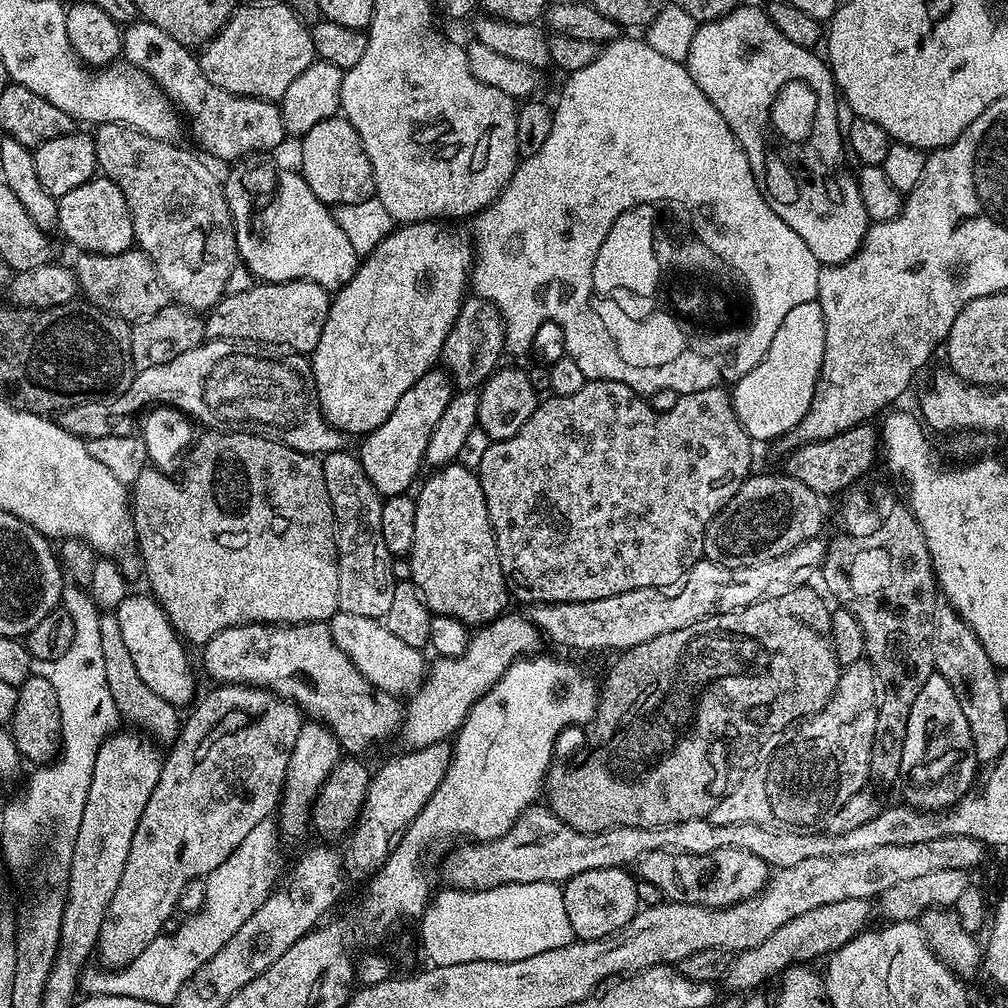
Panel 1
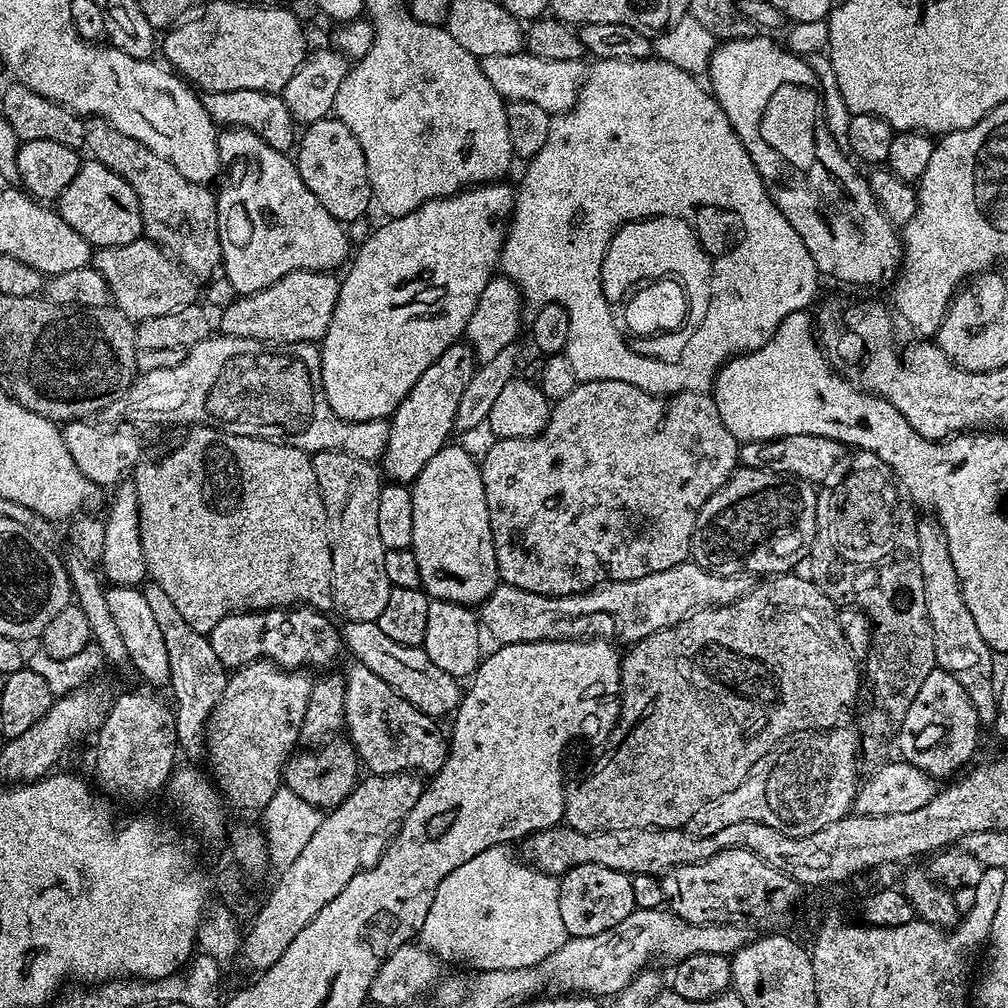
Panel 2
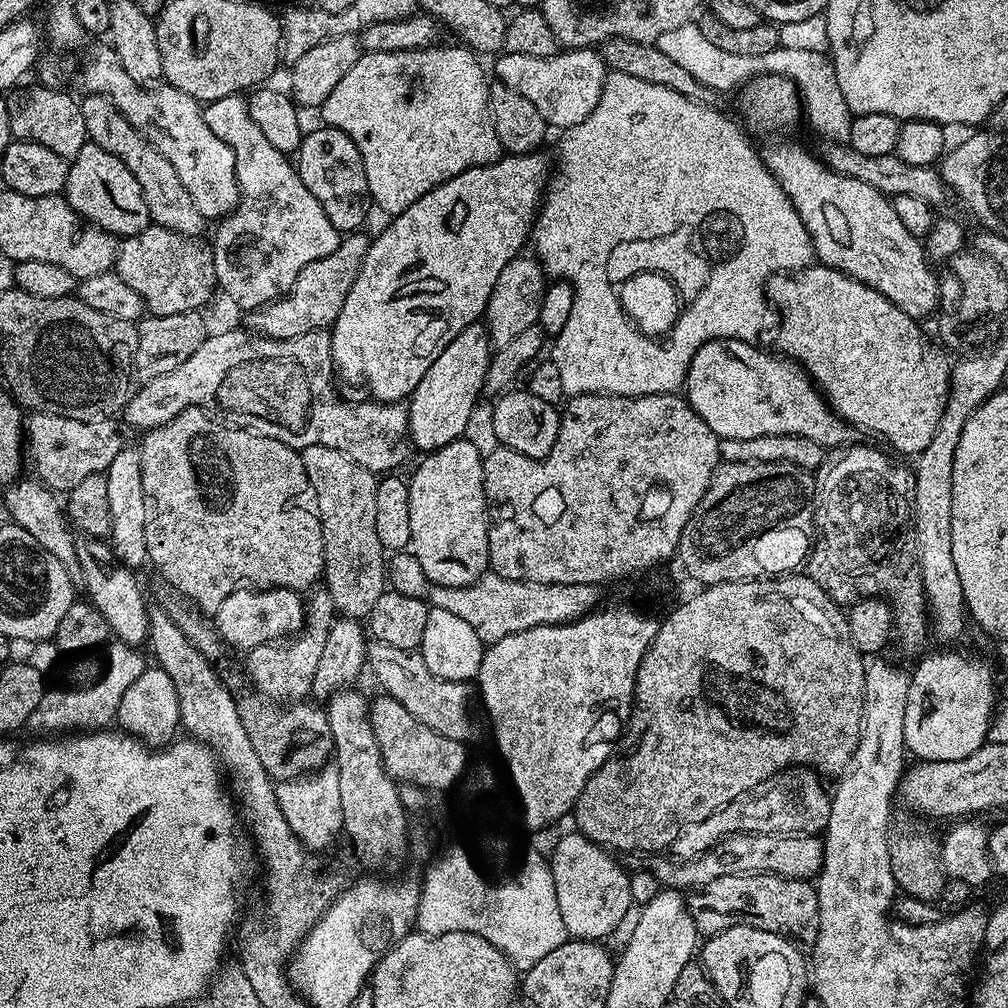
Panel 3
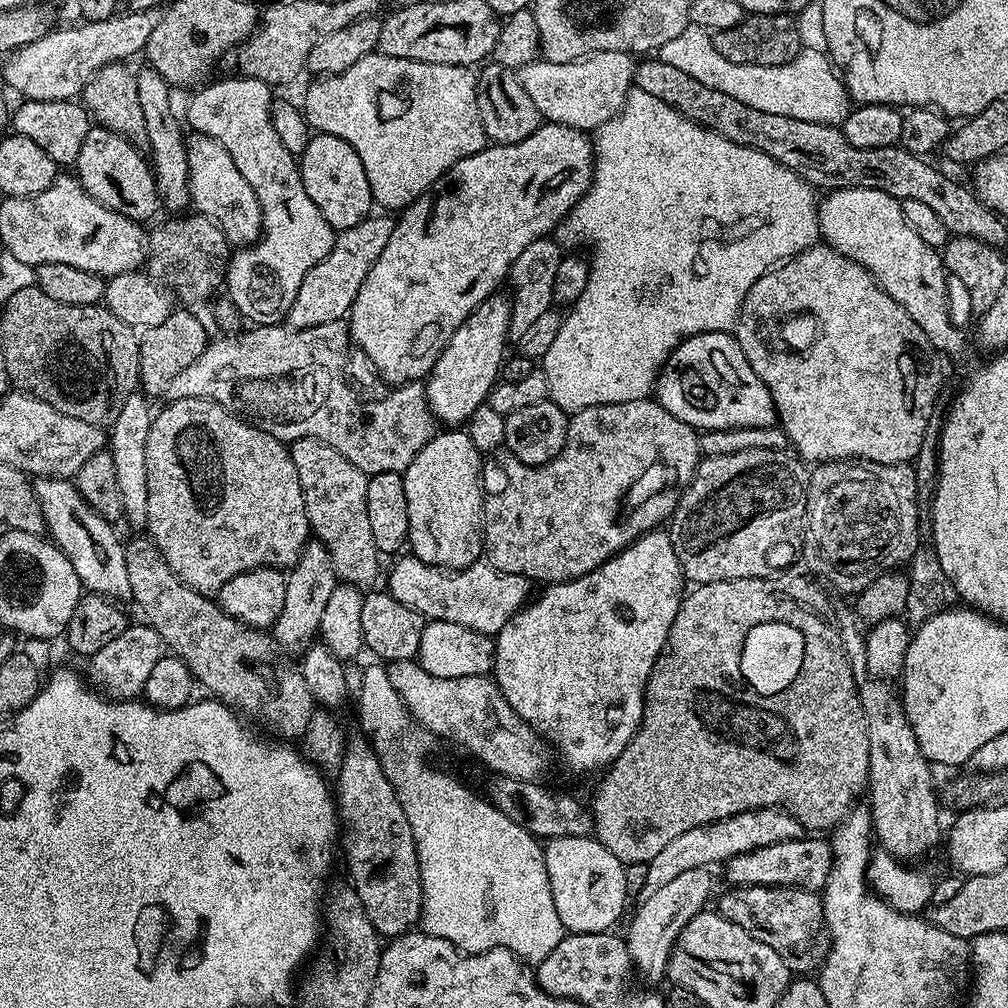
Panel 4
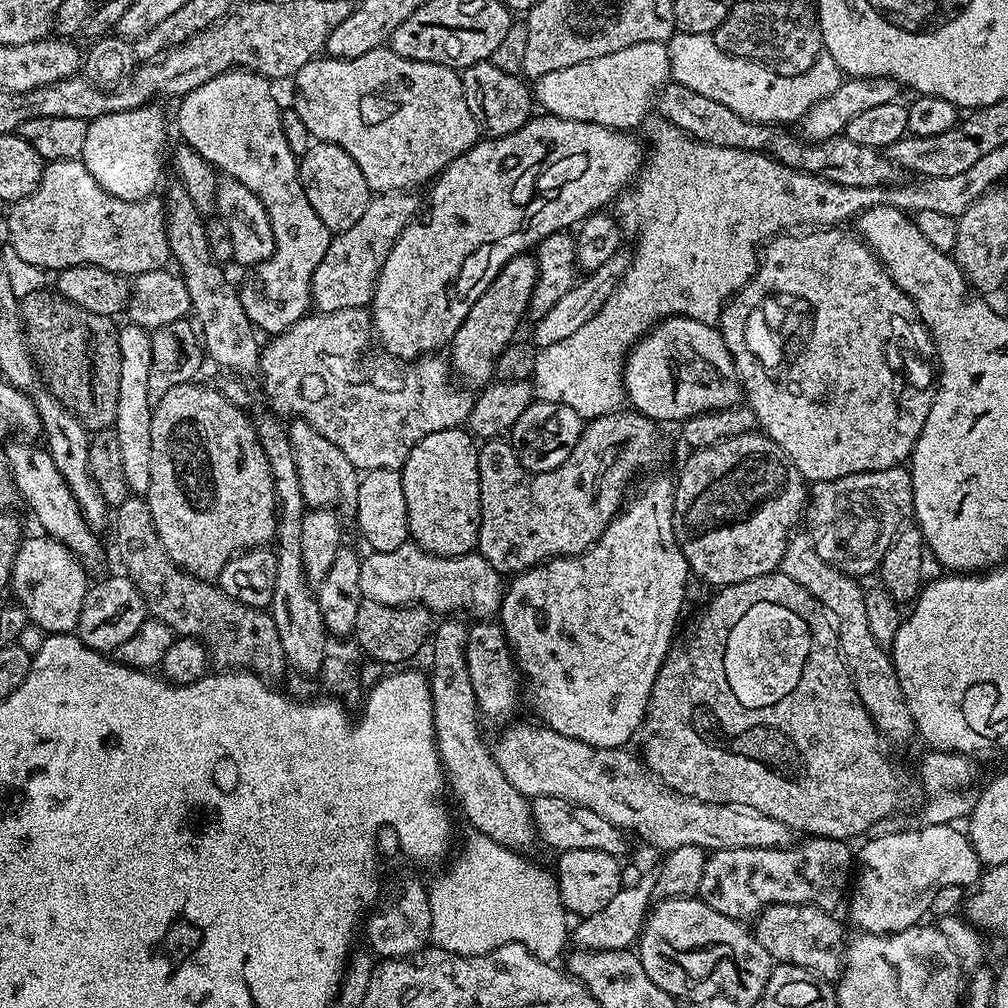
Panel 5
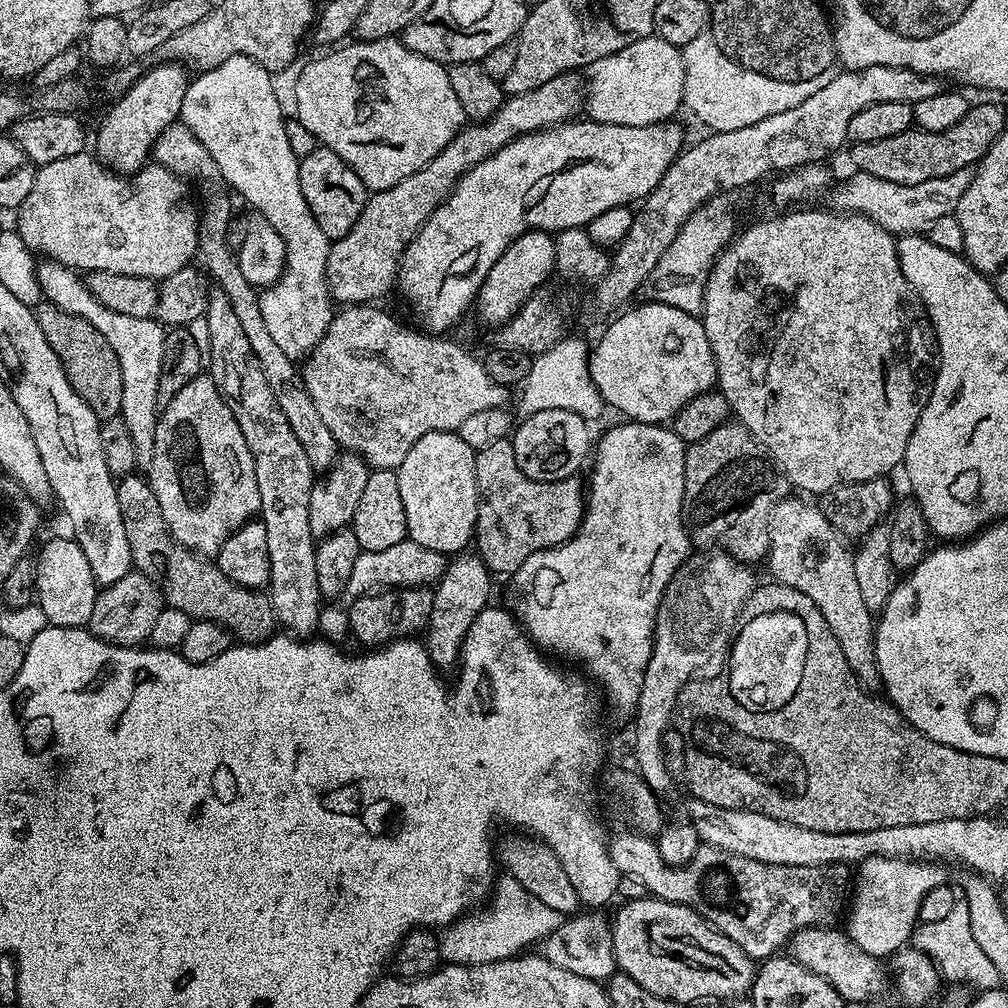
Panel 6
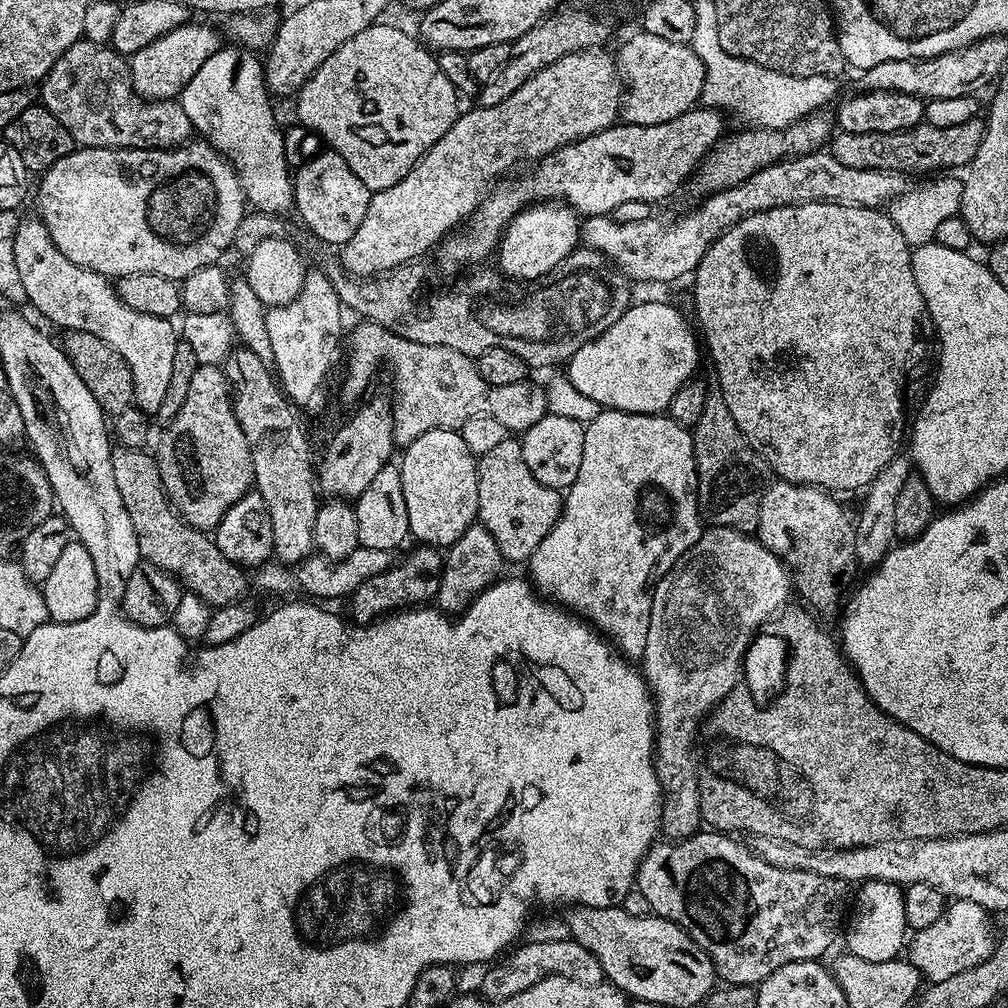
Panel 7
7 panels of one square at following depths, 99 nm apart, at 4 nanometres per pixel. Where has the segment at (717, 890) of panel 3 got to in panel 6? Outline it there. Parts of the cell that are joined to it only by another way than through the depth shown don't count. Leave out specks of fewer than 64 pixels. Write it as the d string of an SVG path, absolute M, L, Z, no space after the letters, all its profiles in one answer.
M817 926L814 928L803 928L792 935L786 945L786 952L791 959L796 960L806 970L818 974L849 1005L860 1004L863 1000L872 1000L884 988L884 983L889 983L890 976L882 965L881 957L866 954L862 946L858 946L848 937L847 931L836 929L836 926Z

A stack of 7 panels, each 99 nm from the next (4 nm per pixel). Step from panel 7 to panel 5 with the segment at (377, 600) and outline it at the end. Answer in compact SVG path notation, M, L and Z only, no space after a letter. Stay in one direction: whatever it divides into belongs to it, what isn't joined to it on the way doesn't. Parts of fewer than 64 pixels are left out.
M363 600L358 606L358 619L354 622L354 639L360 645L363 655L369 661L376 661L383 666L404 666L407 660L412 660L420 652L420 647L429 643L434 631L434 616L428 609L418 604L403 604L402 606L386 606L382 602Z

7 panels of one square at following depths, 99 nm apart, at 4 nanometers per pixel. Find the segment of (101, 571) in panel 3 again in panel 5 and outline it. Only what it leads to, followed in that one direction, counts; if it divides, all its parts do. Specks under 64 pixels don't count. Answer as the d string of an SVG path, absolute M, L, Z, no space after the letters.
M12 442L3 449L8 459L10 470L14 474L14 486L18 486L21 501L36 515L36 520L41 524L43 535L52 537L53 540L62 542L74 553L81 562L96 560L100 556L100 540L97 533L88 525L70 486L54 466L54 458L48 453L47 447L35 448L32 444Z

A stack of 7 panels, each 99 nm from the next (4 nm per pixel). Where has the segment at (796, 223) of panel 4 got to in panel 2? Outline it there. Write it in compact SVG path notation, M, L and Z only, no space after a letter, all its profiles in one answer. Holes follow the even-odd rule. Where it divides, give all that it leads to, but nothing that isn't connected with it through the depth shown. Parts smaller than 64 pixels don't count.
M610 58L596 60L593 65L593 68L587 69L584 83L580 85L580 93L572 109L551 117L552 125L542 150L527 161L528 169L520 180L520 188L518 184L514 192L512 214L507 221L504 233L504 249L500 252L499 271L516 283L521 297L527 303L529 300L532 306L560 304L566 310L570 318L570 338L566 355L570 366L574 366L577 381L630 382L630 386L638 386L638 390L646 390L651 396L672 396L676 392L708 392L715 384L716 374L725 362L740 355L741 352L753 352L766 346L766 342L772 340L772 335L781 331L783 324L780 323L787 316L792 316L795 312L811 306L812 299L816 296L816 287L822 283L821 274L814 266L814 258L810 258L802 238L798 238L798 230L794 230L794 226L786 222L782 210L774 206L768 193L768 185L758 174L750 154L746 154L746 146L742 146L738 134L734 134L734 126L730 126L730 118L726 118L715 96L703 83L700 85L696 81L699 79L693 73L678 70L678 66L670 66L670 62L655 58L647 60ZM716 208L736 208L736 216L740 216L740 256L720 256L720 252L716 252L716 304L712 304L712 312L708 312L708 320L704 320L703 334L696 340L692 340L692 344L688 344L688 352L684 352L684 360L680 360L680 363L674 365L673 368L665 364L640 364L640 360L636 360L636 356L632 356L632 352L628 352L628 348L620 344L620 336L616 336L616 328L612 328L612 320L608 320L608 308L604 308L604 300L600 298L599 284L596 284L596 268L600 268L600 252L604 252L604 240L608 240L608 232L612 232L612 228L623 228L633 222L644 222L647 216L668 216L668 218L692 216L692 220L700 224L700 232L704 232L704 228L708 228L708 224L704 224L704 216L712 216L712 220L716 220L716 216L728 216L728 212L716 212Z

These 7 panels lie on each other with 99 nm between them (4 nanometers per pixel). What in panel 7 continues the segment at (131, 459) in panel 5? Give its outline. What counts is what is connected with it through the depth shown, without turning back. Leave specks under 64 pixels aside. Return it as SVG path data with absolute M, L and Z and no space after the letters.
M31 215L10 236L10 243L14 246L14 262L18 265L22 286L26 289L27 303L33 304L60 330L82 330L86 334L94 334L94 338L102 338L114 350L118 350L132 375L135 407L145 414L155 414L166 398L166 389L170 387L170 378L174 374L178 332L175 327L172 329L173 321L138 314L138 310L126 306L126 302L118 298L109 277L70 262L70 258L66 258L66 254L54 246L54 238L50 238L50 230L46 230L39 215Z

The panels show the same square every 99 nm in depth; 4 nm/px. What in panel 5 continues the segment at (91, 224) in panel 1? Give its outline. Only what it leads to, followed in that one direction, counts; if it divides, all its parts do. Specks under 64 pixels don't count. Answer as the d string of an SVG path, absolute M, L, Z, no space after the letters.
M151 102L134 110L122 110L114 114L106 114L102 118L88 121L86 143L82 145L82 154L86 170L90 170L90 178L98 182L106 194L114 194L114 198L123 200L147 200L153 195L156 183L160 180L160 167L166 164L166 148L164 139L170 132L170 124L164 121L164 112Z

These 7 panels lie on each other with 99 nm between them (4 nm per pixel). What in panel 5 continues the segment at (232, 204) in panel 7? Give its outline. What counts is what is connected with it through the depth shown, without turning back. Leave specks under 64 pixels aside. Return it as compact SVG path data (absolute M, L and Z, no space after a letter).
M79 158L47 161L34 194L15 201L9 208L11 255L30 262L30 266L59 270L93 264L131 278L169 263L163 199L114 198L90 178L90 170Z

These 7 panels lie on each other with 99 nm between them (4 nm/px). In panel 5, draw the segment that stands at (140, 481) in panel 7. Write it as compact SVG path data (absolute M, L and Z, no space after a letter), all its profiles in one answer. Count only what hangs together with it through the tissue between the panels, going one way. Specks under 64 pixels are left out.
M140 494L129 495L126 502L122 502L122 506L118 506L114 509L114 520L116 516L116 548L120 551L120 560L124 563L123 571L131 578L134 582L134 586L138 586L138 590L142 594L142 598L146 602L148 607L148 615L153 620L158 622L166 622L166 626L170 626L170 630L176 636L189 636L195 640L201 640L206 646L208 651L208 659L217 669L220 670L247 670L256 676L263 676L265 680L269 682L276 682L276 679L283 674L284 668L289 667L288 657L285 656L282 650L282 638L278 638L278 626L274 626L274 618L272 617L271 611L263 608L255 608L254 606L246 606L242 602L238 602L234 598L230 598L230 594L226 594L221 590L219 583L203 580L198 578L194 574L184 572L178 565L173 562L170 557L166 554L166 550L162 546L162 542L158 538L158 530L154 530L154 522L150 518L150 506L148 505L147 499Z

